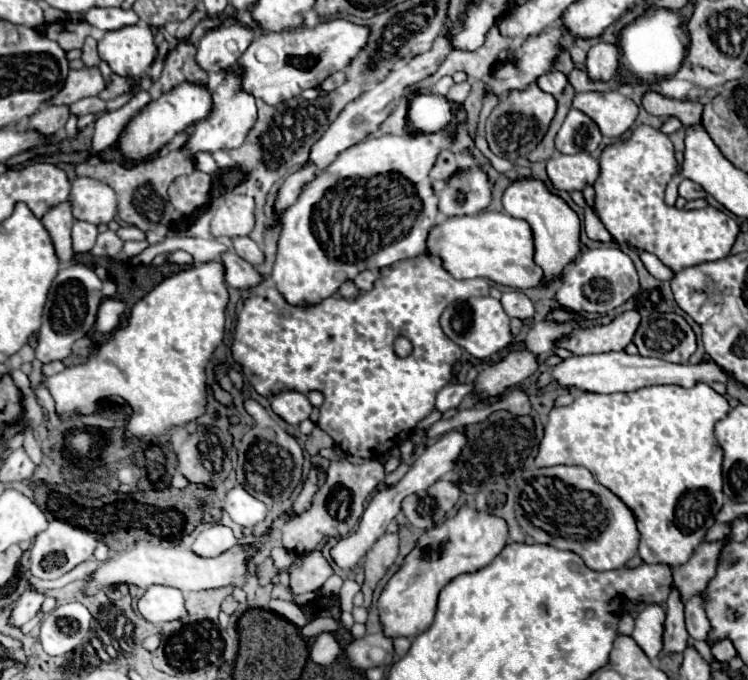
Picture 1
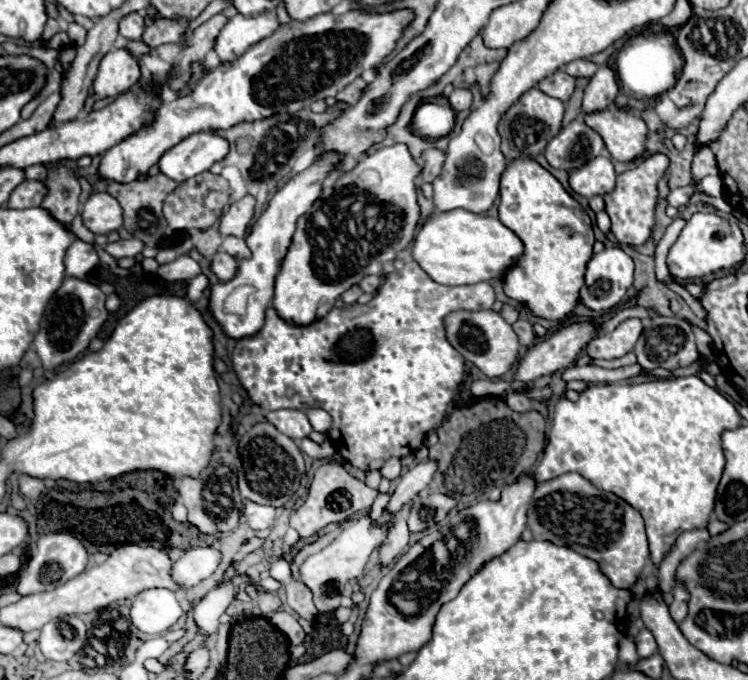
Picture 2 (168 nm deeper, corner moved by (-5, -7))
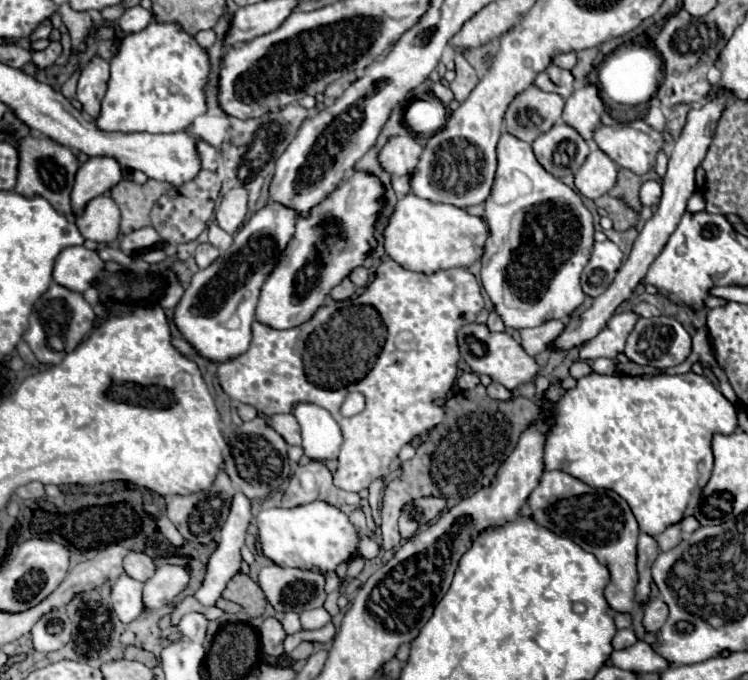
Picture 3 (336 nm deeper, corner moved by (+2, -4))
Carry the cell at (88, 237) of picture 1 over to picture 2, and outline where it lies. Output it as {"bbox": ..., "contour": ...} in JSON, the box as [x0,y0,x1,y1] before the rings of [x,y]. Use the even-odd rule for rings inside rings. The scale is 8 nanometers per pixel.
{"bbox":[64,240,98,280],"contour":[[[76,240],[66,252],[64,266],[66,266],[66,276],[76,276],[84,280],[98,266],[98,254],[92,248],[92,244]]]}

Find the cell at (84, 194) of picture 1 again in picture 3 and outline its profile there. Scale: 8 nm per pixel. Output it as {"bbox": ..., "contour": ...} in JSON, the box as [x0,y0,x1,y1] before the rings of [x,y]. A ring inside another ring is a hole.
{"bbox":[77,195,119,243],"contour":[[[99,195],[77,215],[77,227],[85,239],[111,243],[119,235],[119,207],[109,195]]]}

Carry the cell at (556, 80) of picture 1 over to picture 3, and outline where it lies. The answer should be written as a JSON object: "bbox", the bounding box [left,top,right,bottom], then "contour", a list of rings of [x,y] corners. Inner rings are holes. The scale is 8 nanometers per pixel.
{"bbox":[535,65,573,99],"contour":[[[549,65],[545,71],[541,71],[537,75],[535,85],[543,91],[557,93],[563,99],[567,99],[573,93],[573,75],[571,75],[571,71],[565,71],[557,65]]]}

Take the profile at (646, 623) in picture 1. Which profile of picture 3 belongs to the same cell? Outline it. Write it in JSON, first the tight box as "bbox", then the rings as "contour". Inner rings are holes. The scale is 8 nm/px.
{"bbox":[613,629,637,649],"contour":[[[619,629],[613,637],[613,649],[625,649],[637,643],[637,635],[633,629]]]}

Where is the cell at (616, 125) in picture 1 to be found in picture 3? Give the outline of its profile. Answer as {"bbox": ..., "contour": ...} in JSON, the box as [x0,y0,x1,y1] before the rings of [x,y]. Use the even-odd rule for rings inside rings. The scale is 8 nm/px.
{"bbox":[593,119,663,175],"contour":[[[643,119],[619,125],[599,125],[593,133],[597,147],[617,165],[639,175],[655,165],[655,155],[663,147],[663,135],[651,129]]]}

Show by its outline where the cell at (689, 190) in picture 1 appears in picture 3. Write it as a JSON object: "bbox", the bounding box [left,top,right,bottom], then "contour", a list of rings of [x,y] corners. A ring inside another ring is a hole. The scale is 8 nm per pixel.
{"bbox":[641,181,661,205],"contour":[[[647,181],[641,187],[641,203],[643,205],[657,205],[661,199],[661,183]]]}

